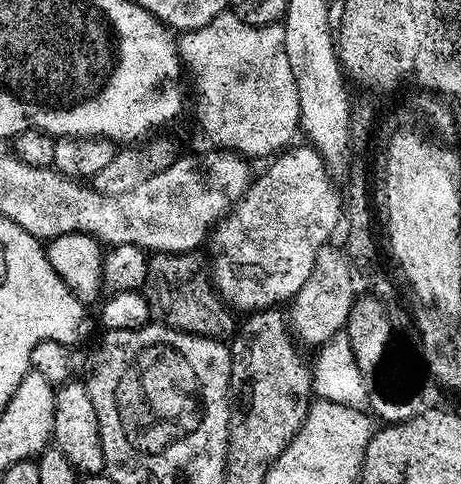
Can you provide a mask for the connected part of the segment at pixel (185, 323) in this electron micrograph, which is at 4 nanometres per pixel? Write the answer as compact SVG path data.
M196 251L170 254L159 252L151 260L151 280L155 308L162 312L164 323L182 332L194 332L197 335L214 338L229 338L234 335L234 309L226 304L211 279L210 269L197 257Z

